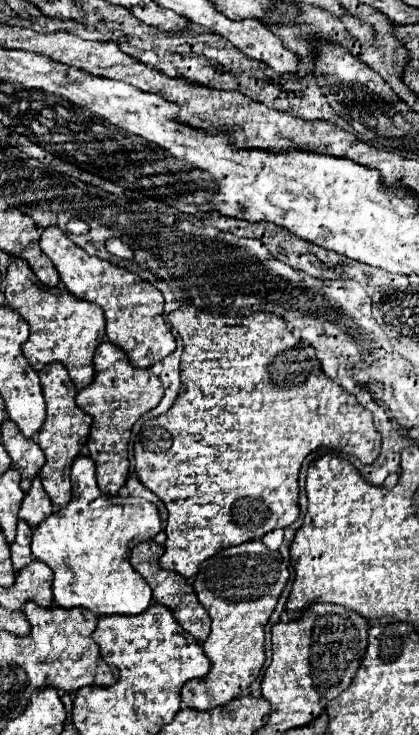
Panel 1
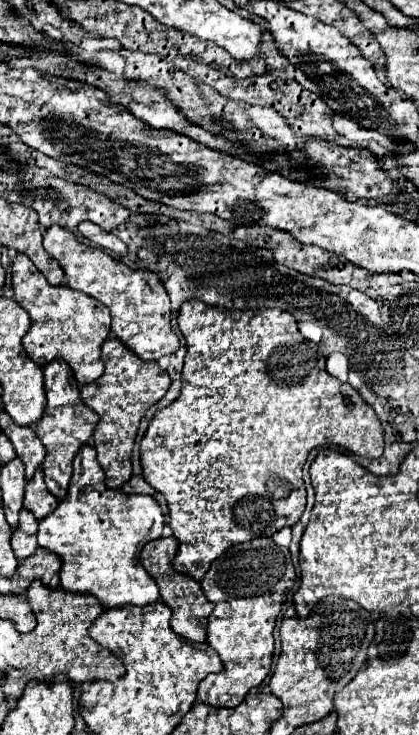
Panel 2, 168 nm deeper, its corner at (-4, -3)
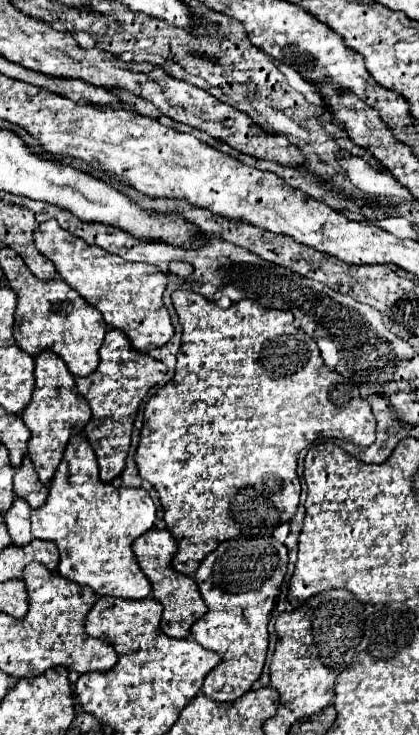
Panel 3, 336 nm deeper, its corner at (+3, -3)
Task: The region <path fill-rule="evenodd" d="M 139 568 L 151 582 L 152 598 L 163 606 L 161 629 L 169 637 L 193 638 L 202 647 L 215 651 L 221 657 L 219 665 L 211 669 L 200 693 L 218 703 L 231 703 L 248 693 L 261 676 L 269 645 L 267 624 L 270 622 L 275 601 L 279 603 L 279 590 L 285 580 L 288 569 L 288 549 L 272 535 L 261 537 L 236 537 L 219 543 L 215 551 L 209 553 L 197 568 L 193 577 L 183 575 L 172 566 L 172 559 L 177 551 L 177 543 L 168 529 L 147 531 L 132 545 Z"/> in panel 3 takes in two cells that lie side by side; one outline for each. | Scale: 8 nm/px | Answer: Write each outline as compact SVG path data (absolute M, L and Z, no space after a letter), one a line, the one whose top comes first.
M153 528L135 540L132 549L139 568L151 582L152 598L156 599L164 608L161 616L161 629L169 637L190 638L191 627L193 627L195 621L201 619L207 613L208 609L201 598L194 578L175 571L172 566L172 559L177 551L175 538L168 529L158 531Z
M272 535L261 537L236 537L219 543L215 551L209 553L197 568L194 581L197 582L201 598L207 605L207 613L195 621L191 627L191 638L202 647L215 651L221 657L219 665L211 669L200 693L218 703L231 703L248 693L261 676L269 645L267 624L270 622L275 601L279 603L279 590L285 580L288 569L288 549L284 543L279 543Z

